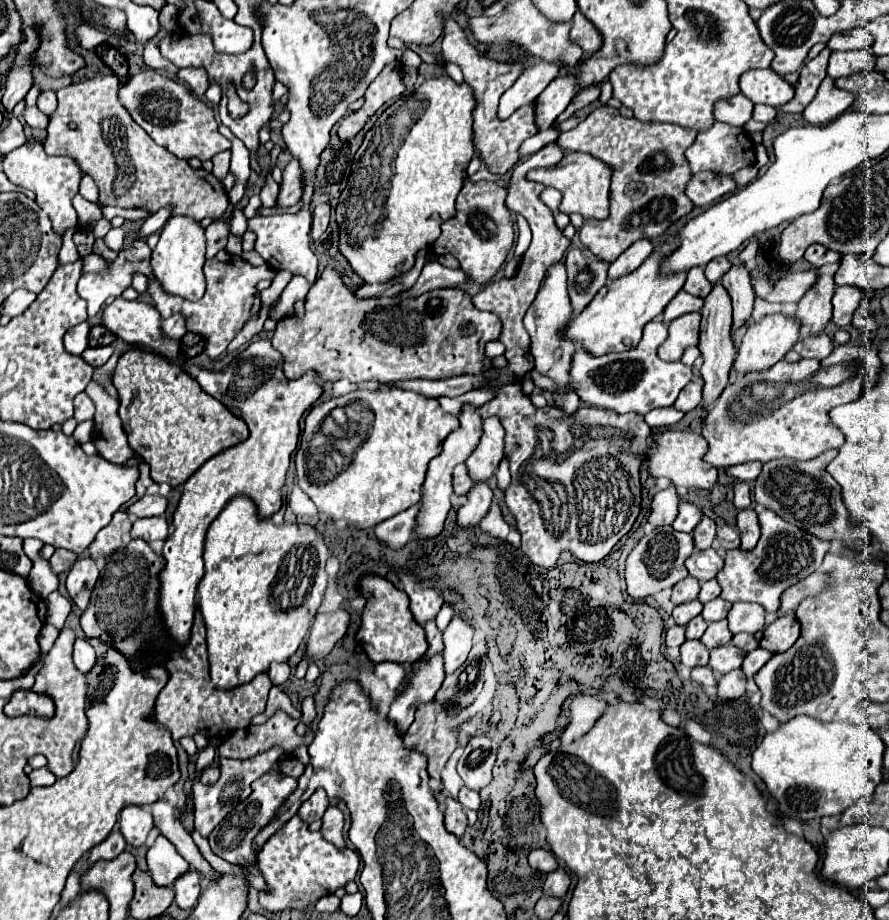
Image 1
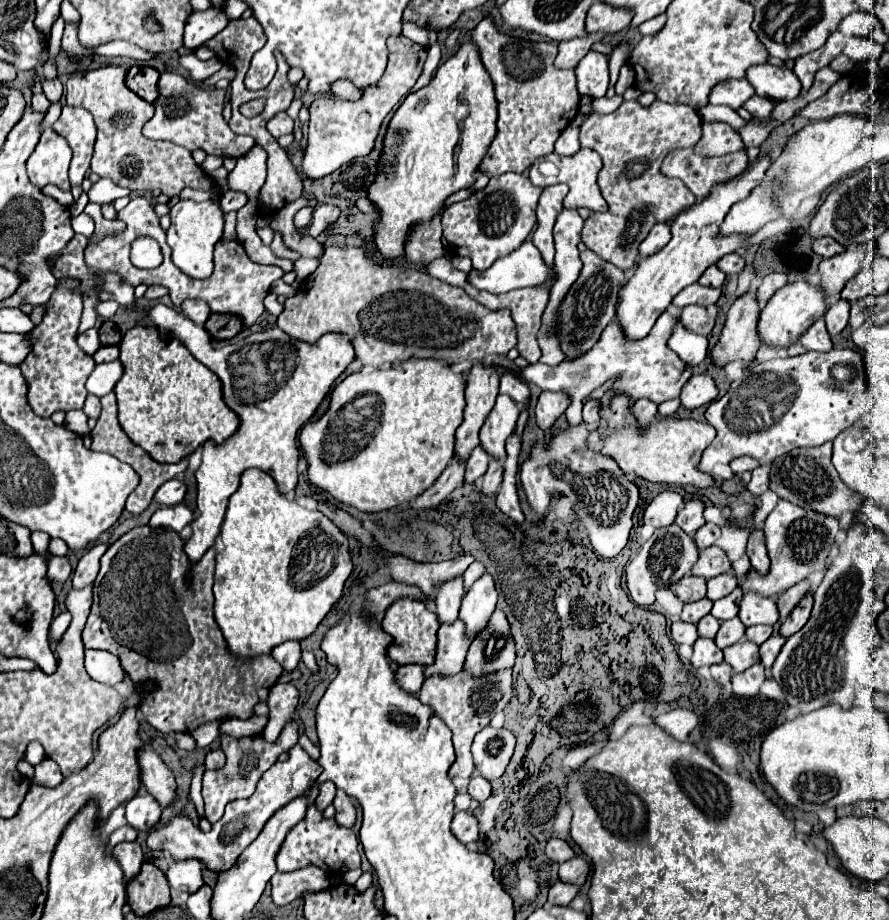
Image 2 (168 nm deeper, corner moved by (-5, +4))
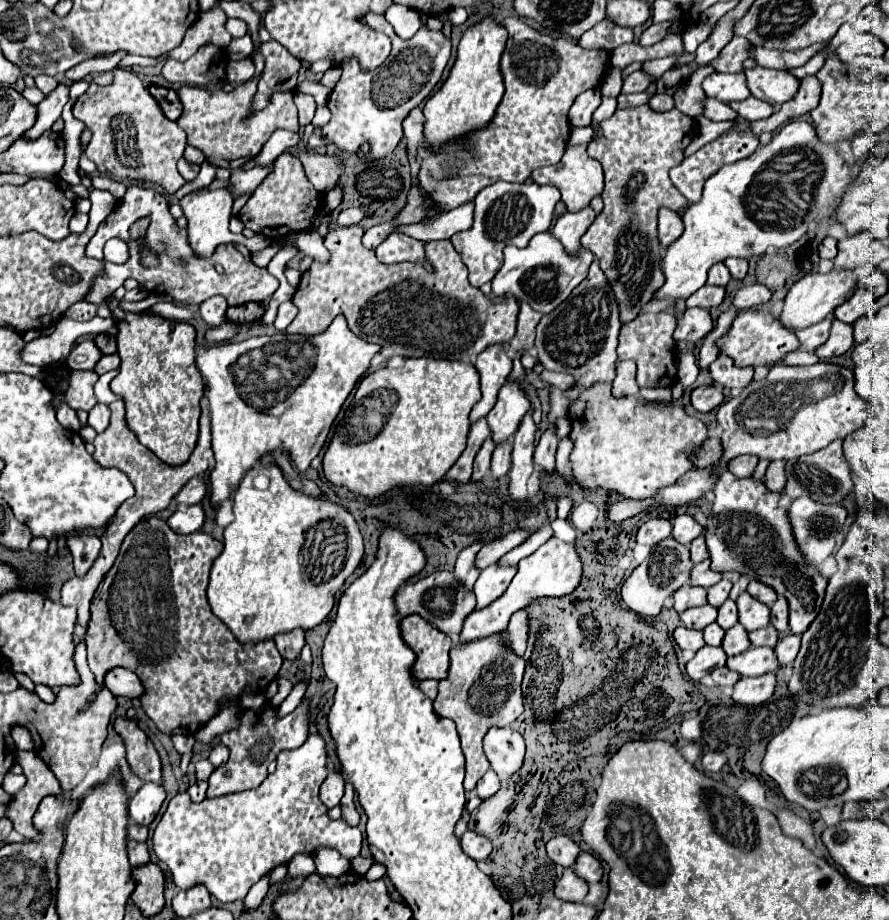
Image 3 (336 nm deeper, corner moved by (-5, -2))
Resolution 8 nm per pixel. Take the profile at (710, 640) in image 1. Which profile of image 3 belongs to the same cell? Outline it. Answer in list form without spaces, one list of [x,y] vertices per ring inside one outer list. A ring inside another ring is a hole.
[[[742,624],[732,626],[730,630],[726,630],[726,636],[722,640],[722,648],[728,656],[736,656],[744,650],[750,648],[750,640],[748,640],[748,632],[744,630]]]

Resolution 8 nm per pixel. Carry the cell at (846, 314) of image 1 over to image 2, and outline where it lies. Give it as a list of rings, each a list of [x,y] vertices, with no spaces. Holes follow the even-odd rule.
[[[840,300],[834,306],[830,306],[830,310],[824,316],[830,336],[836,336],[836,334],[840,334],[846,328],[848,314],[850,314],[850,304],[846,300]]]

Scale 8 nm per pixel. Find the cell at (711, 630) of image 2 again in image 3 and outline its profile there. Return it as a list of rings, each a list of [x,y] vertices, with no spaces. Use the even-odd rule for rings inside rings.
[[[716,622],[708,624],[702,632],[704,632],[704,642],[706,642],[706,644],[710,644],[710,646],[720,646],[720,644],[722,644],[724,630],[722,630]]]

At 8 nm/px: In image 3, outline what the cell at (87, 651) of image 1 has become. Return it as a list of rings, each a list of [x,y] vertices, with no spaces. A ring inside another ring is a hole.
[[[112,668],[108,670],[104,678],[104,686],[114,694],[114,696],[124,696],[124,698],[138,698],[142,694],[142,682],[138,676],[126,668]]]

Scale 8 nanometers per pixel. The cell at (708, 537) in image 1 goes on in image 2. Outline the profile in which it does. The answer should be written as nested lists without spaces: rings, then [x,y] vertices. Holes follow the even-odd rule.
[[[708,522],[708,524],[704,524],[704,526],[694,534],[694,542],[696,542],[698,550],[704,550],[704,548],[712,546],[718,536],[720,536],[720,528],[718,528],[716,524]]]

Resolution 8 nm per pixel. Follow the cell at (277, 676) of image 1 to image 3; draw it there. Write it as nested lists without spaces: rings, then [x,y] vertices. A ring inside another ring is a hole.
[[[292,630],[288,634],[278,634],[274,638],[276,646],[278,646],[278,652],[284,660],[290,660],[294,662],[298,656],[300,656],[300,650],[304,648],[304,632],[302,630]]]

